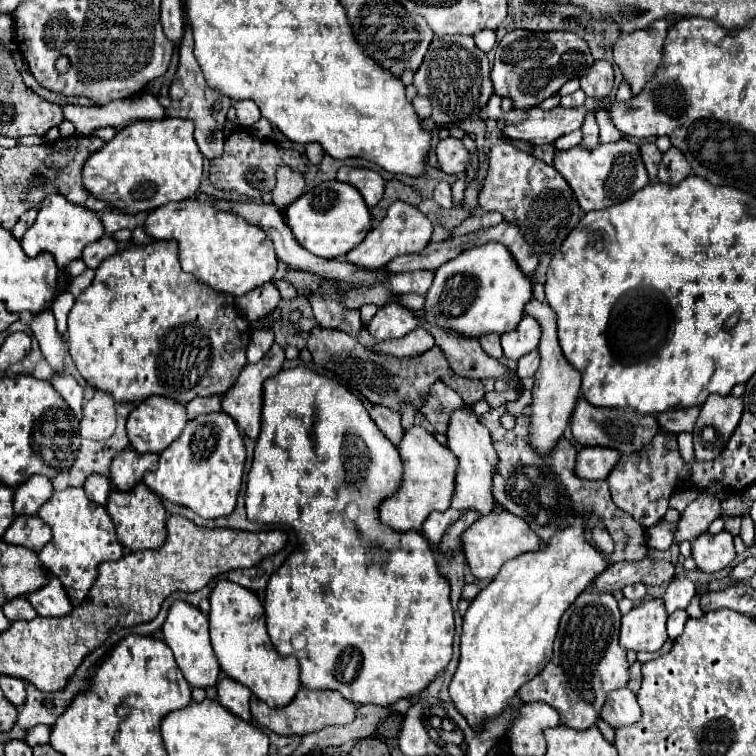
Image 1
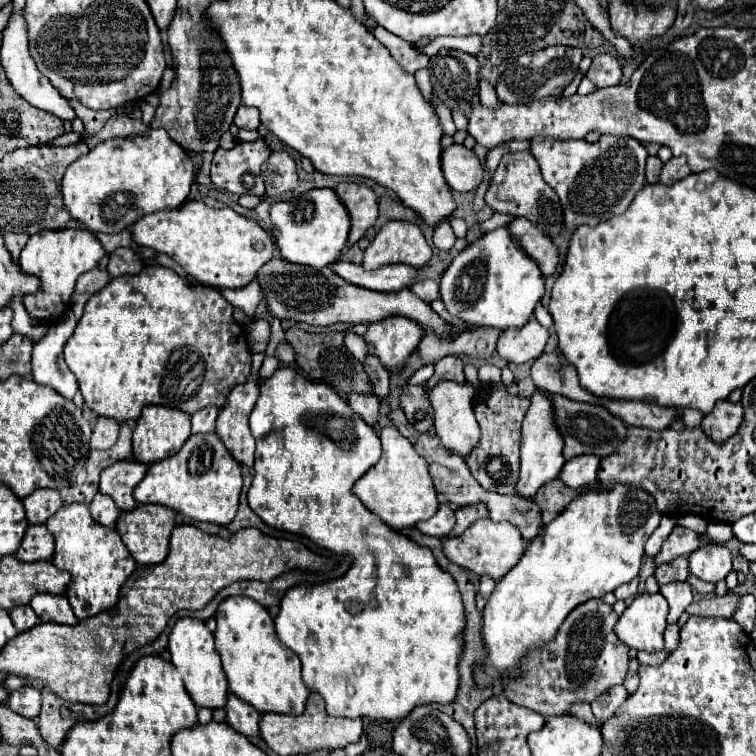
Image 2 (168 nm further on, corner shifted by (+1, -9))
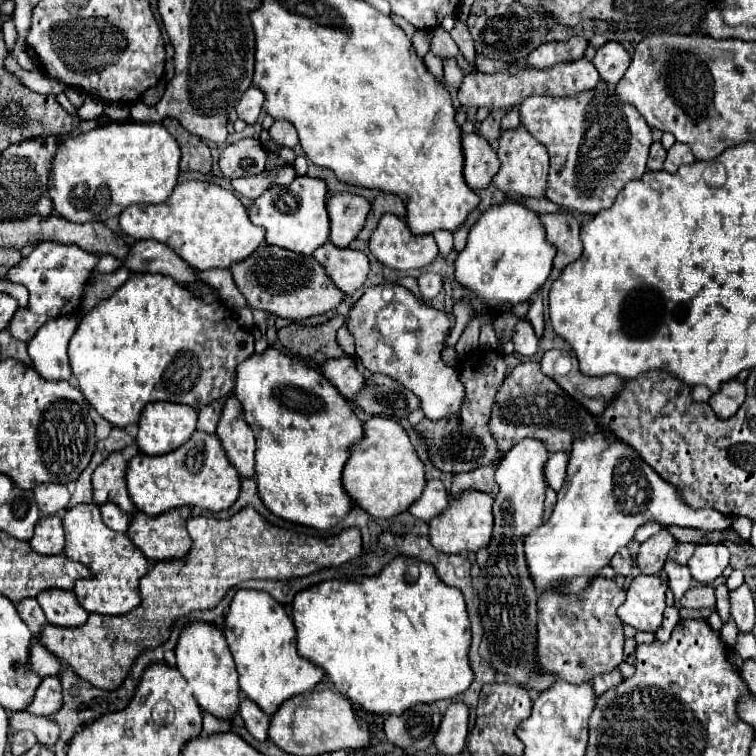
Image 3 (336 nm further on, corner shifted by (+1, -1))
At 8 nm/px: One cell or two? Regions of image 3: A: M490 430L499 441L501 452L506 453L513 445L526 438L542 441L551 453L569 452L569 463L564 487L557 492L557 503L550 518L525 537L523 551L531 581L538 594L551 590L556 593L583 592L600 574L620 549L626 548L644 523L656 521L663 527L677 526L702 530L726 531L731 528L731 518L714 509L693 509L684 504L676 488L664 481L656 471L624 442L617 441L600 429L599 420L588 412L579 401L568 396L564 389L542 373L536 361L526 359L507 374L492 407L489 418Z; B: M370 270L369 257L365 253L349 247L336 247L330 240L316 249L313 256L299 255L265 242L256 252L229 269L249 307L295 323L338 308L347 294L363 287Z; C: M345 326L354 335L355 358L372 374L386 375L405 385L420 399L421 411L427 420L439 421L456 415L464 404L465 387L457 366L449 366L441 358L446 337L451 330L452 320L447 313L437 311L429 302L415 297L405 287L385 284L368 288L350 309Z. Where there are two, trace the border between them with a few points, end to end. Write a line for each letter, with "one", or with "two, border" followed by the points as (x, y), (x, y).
A: two, border (599, 429), (591, 434), (576, 438), (572, 442), (569, 451)
B: two, border (313, 255), (330, 280), (347, 293)
C: one

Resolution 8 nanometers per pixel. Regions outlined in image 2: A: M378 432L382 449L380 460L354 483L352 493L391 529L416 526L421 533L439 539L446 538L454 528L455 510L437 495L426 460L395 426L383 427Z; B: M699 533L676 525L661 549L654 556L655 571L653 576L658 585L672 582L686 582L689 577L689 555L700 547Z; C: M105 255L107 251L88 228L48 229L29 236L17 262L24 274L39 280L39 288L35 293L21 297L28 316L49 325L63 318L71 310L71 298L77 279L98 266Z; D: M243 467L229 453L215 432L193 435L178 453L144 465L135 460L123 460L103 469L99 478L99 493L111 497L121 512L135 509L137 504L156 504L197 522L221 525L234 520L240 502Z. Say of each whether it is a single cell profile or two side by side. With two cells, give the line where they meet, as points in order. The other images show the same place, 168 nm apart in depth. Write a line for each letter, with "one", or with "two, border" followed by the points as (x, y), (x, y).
A: two, border (442, 501), (431, 516), (420, 520), (414, 525)
B: two, border (688, 556), (677, 556), (669, 562), (655, 566)
C: one
D: two, border (147, 465), (142, 479), (133, 488), (133, 499), (137, 503)

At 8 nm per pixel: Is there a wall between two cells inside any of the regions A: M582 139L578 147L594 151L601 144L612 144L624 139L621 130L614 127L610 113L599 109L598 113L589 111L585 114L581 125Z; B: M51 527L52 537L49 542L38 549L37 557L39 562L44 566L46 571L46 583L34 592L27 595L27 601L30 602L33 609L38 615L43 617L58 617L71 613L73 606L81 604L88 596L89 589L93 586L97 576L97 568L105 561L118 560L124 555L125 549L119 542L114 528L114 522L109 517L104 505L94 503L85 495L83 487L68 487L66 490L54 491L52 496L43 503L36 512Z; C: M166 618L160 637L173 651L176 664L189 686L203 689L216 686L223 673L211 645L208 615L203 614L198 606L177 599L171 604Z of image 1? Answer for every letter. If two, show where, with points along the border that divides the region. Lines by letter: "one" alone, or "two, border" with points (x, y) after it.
A: two, border (596, 113), (595, 121), (598, 125), (599, 140), (602, 143)
B: two, border (45, 570), (48, 569), (60, 581), (66, 596), (73, 605)
C: one

